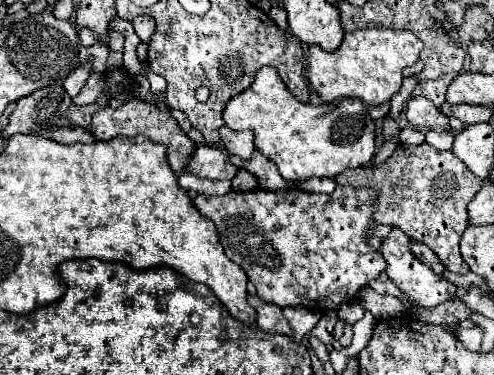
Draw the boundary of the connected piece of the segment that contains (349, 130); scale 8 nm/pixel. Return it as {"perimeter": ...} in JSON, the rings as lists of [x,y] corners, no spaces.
{"perimeter":[[[261,67],[249,89],[235,95],[225,111],[225,125],[251,129],[255,147],[277,165],[283,179],[305,181],[309,177],[335,177],[345,169],[365,167],[375,155],[375,121],[359,99],[307,105],[297,101],[273,67]]]}

